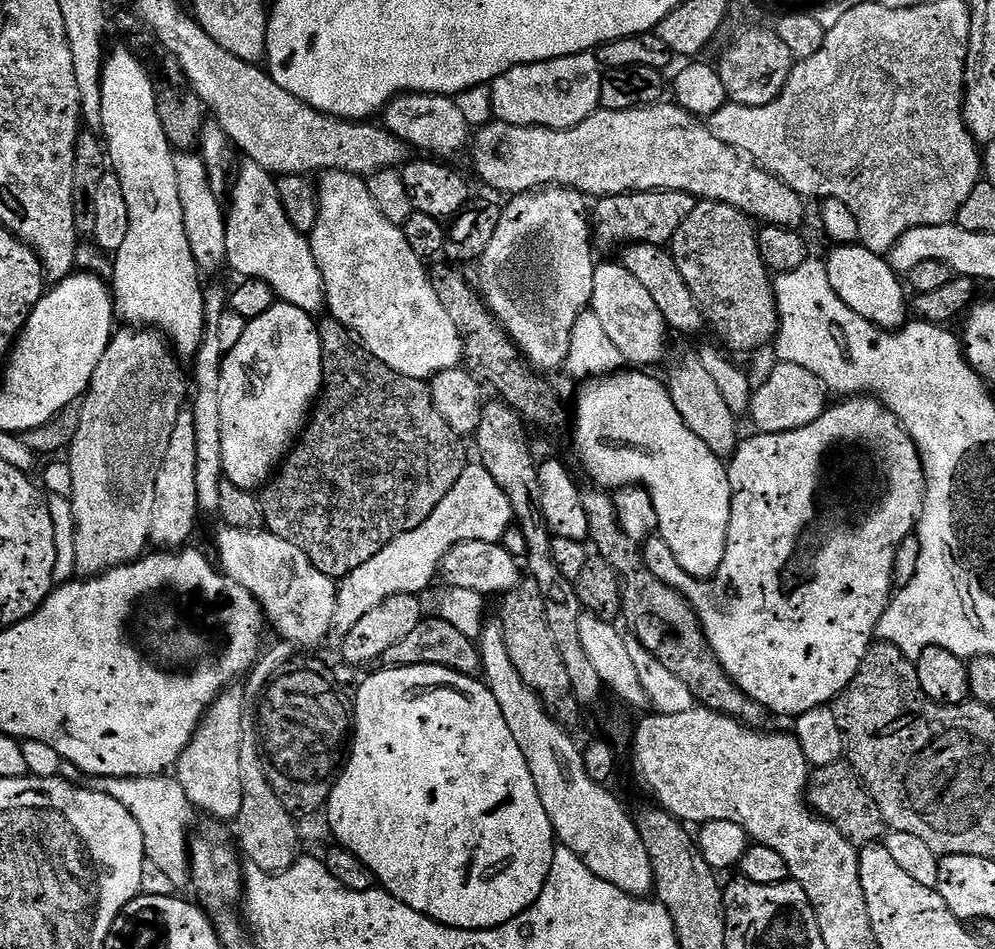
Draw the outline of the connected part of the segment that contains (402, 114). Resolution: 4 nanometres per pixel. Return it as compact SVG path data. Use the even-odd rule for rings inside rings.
M401 93L384 109L382 119L387 130L395 134L405 145L440 158L454 156L463 149L465 151L472 136L470 125L463 117L462 110L458 109L455 99L449 96Z

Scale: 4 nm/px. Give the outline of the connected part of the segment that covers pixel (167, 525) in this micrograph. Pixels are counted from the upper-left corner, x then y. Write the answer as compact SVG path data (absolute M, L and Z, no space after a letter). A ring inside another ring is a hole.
M182 410L154 482L154 514L150 514L148 539L157 549L179 550L191 541L188 539L196 528L196 515L202 512L195 484L194 462L194 414L190 410Z

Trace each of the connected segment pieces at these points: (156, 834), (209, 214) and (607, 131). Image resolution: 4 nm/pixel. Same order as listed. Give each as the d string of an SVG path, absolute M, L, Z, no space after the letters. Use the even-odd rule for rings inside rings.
M175 775L127 776L126 778L93 776L87 781L86 787L122 802L122 806L126 806L126 810L134 814L134 822L138 822L138 827L142 830L147 863L151 867L153 864L174 887L185 889L189 887L190 857L186 845L194 828L194 823L192 824L194 809Z
M176 154L174 170L178 178L178 199L182 201L182 222L186 226L186 239L190 241L190 254L194 254L194 262L204 274L225 271L228 263L226 210L222 204L220 206L221 197L210 186L210 174L204 165L204 157L199 154Z
M661 102L654 106L635 108L634 110L626 110L625 112L597 110L585 118L581 124L573 128L527 128L526 126L514 126L513 124L496 120L491 124L483 125L475 133L474 139L470 144L471 152L472 164L476 167L476 172L480 175L481 182L486 187L493 188L496 192L519 194L522 192L535 192L549 186L559 186L561 188L572 188L575 192L583 192L585 197L588 198L599 198L601 196L617 196L623 192L665 192L666 190L678 190L679 192L685 192L686 194L695 196L697 201L717 200L723 204L734 206L761 225L776 224L780 228L799 229L801 227L800 223L804 220L805 197L800 196L794 190L790 190L790 186L786 186L786 182L782 182L777 176L767 172L756 161L749 160L744 153L738 152L730 146L726 146L708 129L707 123L702 122L701 117L692 115L675 102Z

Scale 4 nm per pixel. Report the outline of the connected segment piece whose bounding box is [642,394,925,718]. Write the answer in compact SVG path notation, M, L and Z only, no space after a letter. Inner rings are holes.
M871 394L849 396L836 403L840 404L834 405L833 408L832 405L825 407L822 415L818 418L814 418L814 422L810 422L810 426L802 426L798 430L790 430L789 432L760 432L759 434L755 434L756 436L750 437L749 440L748 437L741 439L740 445L736 447L735 454L730 457L726 464L728 477L732 483L732 517L730 518L730 526L728 527L726 554L722 558L722 566L717 570L715 576L711 578L701 578L699 576L686 574L684 565L678 562L678 558L674 558L670 546L666 546L666 542L658 534L649 536L642 548L644 561L646 562L646 566L650 566L650 571L653 574L658 574L658 578L662 578L662 582L666 582L666 586L678 590L690 602L690 606L696 611L696 617L700 620L700 625L704 627L704 633L710 642L710 646L714 650L714 654L718 660L722 662L722 666L728 672L728 677L730 677L750 698L754 698L761 706L767 708L769 713L776 715L777 712L778 715L789 716L789 718L801 716L806 710L819 708L827 705L829 702L835 701L836 697L840 695L841 690L854 678L858 666L862 666L866 654L877 639L876 628L879 626L882 614L888 609L888 605L894 595L892 576L897 580L897 585L903 586L910 583L914 578L914 573L918 571L920 541L916 539L913 532L917 520L920 519L920 512L924 509L924 463L920 460L920 451L914 446L910 434L900 425L900 419L898 419L882 401L876 399L875 396Z

